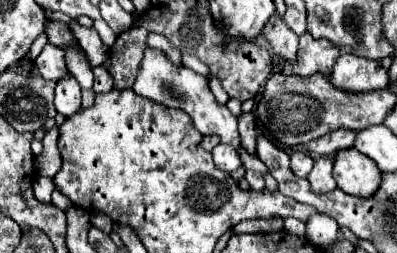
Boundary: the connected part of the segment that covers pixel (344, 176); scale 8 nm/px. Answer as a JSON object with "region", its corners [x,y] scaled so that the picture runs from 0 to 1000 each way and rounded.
{"region":[[[879,585],[849,601],[839,704],[854,751],[884,775],[929,783],[950,759],[960,727],[960,672],[919,609],[899,601],[894,585]]]}

